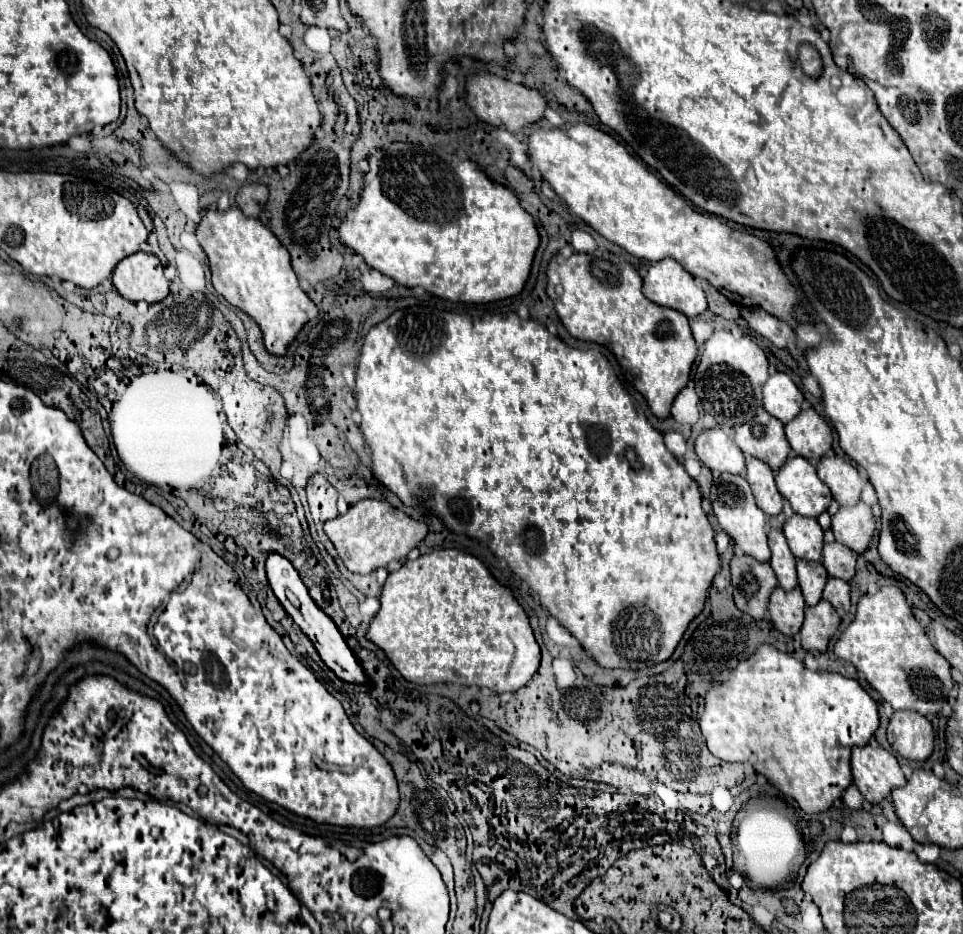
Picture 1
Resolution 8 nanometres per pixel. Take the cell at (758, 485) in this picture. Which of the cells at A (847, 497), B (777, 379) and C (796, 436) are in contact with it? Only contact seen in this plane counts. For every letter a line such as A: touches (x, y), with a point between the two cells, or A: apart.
A: apart
B: apart
C: apart

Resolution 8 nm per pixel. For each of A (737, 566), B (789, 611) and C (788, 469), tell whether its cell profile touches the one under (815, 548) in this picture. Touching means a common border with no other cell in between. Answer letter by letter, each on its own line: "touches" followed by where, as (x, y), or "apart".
A: apart
B: apart
C: touches (804, 516)

